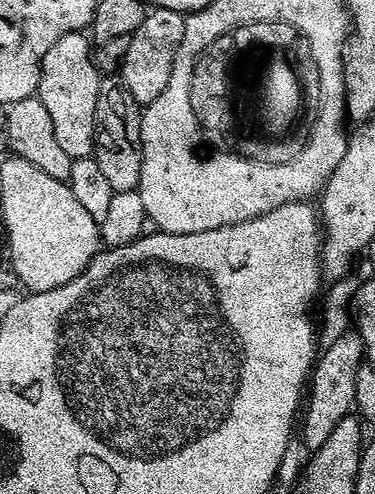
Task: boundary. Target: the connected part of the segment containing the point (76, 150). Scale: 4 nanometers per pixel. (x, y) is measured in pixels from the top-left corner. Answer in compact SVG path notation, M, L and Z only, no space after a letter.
M87 33L67 34L46 52L40 69L38 97L50 111L50 120L54 120L54 133L60 147L73 159L89 157L96 141L94 108L98 104L98 84L102 75L92 63L93 53L94 46Z

